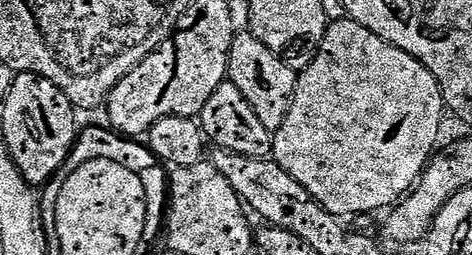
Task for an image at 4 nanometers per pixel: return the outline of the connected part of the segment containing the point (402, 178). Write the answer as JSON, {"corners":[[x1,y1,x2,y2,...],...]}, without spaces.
{"corners":[[333,20,329,24,327,31,324,32,324,37,318,43,317,49,320,50,317,51,316,58,305,67,304,73,302,69,302,72,297,76,292,105,288,109,282,127,275,130,271,151,271,156,277,164,306,189,311,199,316,201,326,212,339,219,352,217,355,213,372,213,375,209,384,211,395,206,419,182,421,174,429,167,434,157,436,140,440,137,440,124,444,121,444,113,446,114,440,84,437,83,432,72,426,69,422,62,414,59,406,51,394,47,389,41,384,41,378,35,374,35,374,31,362,27,357,21,343,20]]}

